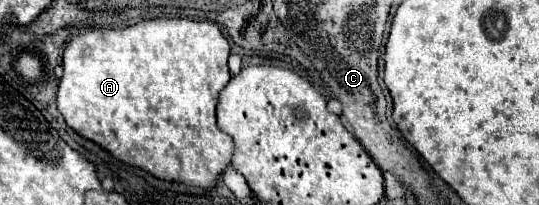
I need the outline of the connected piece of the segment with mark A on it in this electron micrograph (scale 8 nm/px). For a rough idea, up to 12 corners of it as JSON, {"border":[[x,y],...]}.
{"border":[[215,23],[93,29],[63,53],[71,129],[215,189],[231,79]]}

